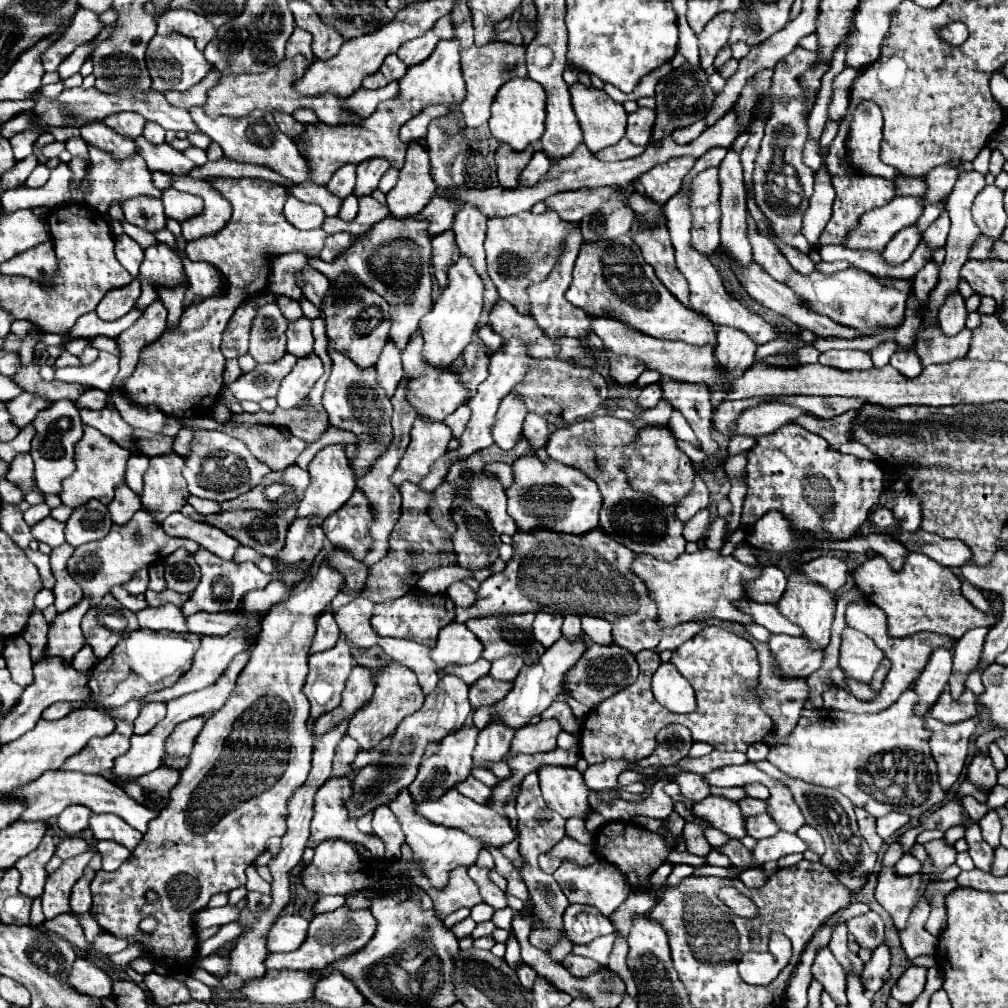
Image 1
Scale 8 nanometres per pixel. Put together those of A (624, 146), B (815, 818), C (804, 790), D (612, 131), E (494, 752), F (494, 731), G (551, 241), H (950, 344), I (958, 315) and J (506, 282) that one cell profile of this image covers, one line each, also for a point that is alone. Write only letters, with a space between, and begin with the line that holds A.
A
B C
D
E F
G J
H
I

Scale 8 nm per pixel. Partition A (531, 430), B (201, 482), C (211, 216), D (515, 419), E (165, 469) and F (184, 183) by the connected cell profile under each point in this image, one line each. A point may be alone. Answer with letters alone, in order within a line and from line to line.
A
B
C F
D
E

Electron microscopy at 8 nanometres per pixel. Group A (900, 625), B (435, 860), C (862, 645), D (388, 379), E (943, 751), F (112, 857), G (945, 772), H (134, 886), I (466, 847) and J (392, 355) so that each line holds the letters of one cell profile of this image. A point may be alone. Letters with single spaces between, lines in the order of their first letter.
A
B I
C
D J
E G
F
H

